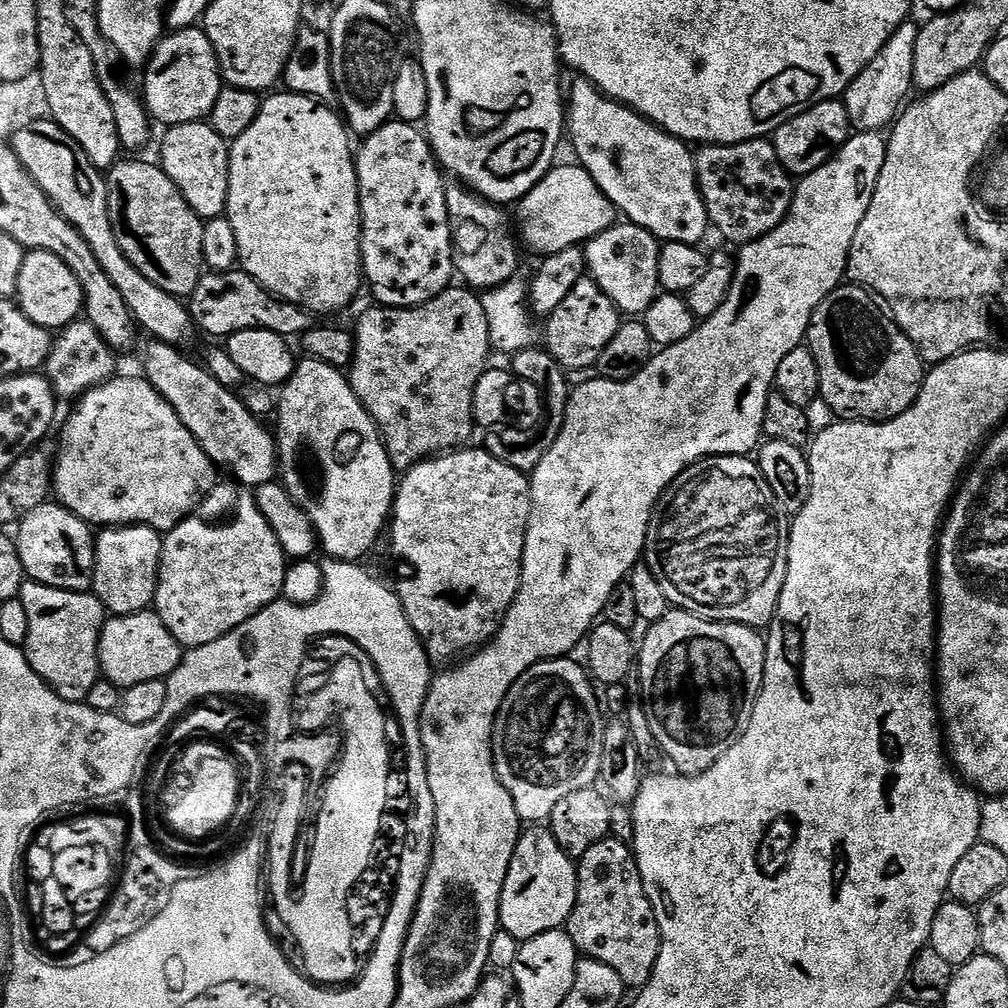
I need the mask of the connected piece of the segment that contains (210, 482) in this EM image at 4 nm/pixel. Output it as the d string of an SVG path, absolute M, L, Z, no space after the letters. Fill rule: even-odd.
M117 375L111 380L104 381L103 384L100 384L97 388L92 388L75 401L74 407L76 409L69 414L68 421L65 422L64 429L60 432L61 452L58 452L54 460L52 491L61 507L73 512L90 526L100 524L99 526L119 528L130 524L141 524L147 528L152 528L158 533L166 534L172 528L177 528L190 513L195 512L196 507L210 494L210 490L216 487L218 469L212 463L210 457L202 450L202 446L194 438L194 434L190 434L190 430L186 430L182 418L178 418L178 414L172 409L170 402L166 402L166 398L162 398L162 394L158 394L158 390L154 385L149 384L147 379L144 378L135 380L132 376L119 376Z

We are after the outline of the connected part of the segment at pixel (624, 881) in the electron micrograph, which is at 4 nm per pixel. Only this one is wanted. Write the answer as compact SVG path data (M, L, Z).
M615 838L599 840L586 854L579 857L576 870L576 905L566 925L568 937L574 942L581 957L606 962L624 979L629 989L639 990L650 982L660 953L660 931L650 898L642 886L642 874L638 874L636 857L629 845Z

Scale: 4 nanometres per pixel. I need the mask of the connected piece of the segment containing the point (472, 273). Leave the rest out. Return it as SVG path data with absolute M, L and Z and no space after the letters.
M459 182L449 183L444 193L452 231L452 257L456 263L459 279L464 279L465 281L461 281L469 289L487 290L501 287L507 280L515 277L520 256L516 253L518 240L514 235L514 224L509 213L507 216L504 213L507 211L501 205L483 200L481 196Z

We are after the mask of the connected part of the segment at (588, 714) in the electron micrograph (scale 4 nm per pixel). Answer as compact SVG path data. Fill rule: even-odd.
M561 658L544 660L541 664L535 664L533 668L526 670L518 677L512 689L506 694L500 712L496 716L496 724L492 727L492 761L496 763L496 773L502 782L502 786L506 786L510 798L514 798L514 806L518 810L521 821L547 821L552 815L554 806L558 806L558 802L562 802L562 798L574 794L574 790L593 787L599 781L600 767L602 766L602 738L604 737L606 719L604 720L605 713L602 711L601 697L595 690L597 691L583 663L575 664L572 658Z

